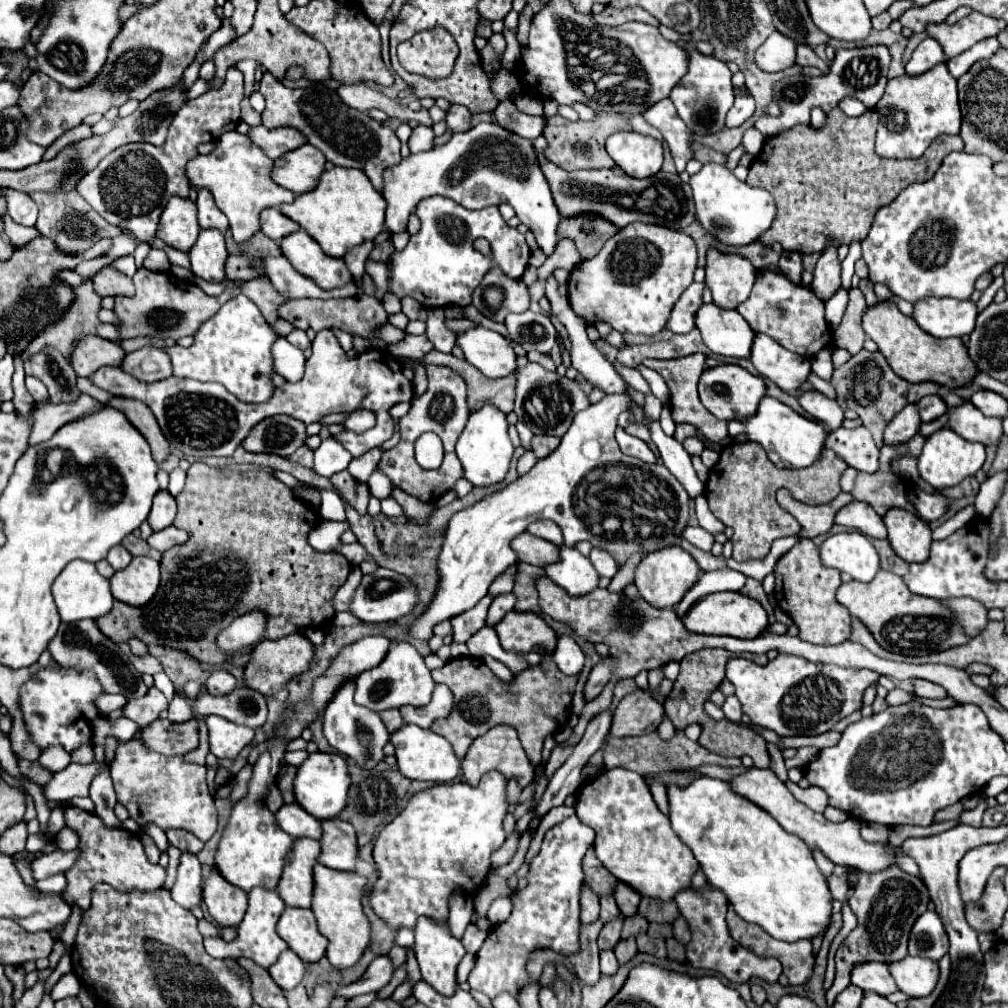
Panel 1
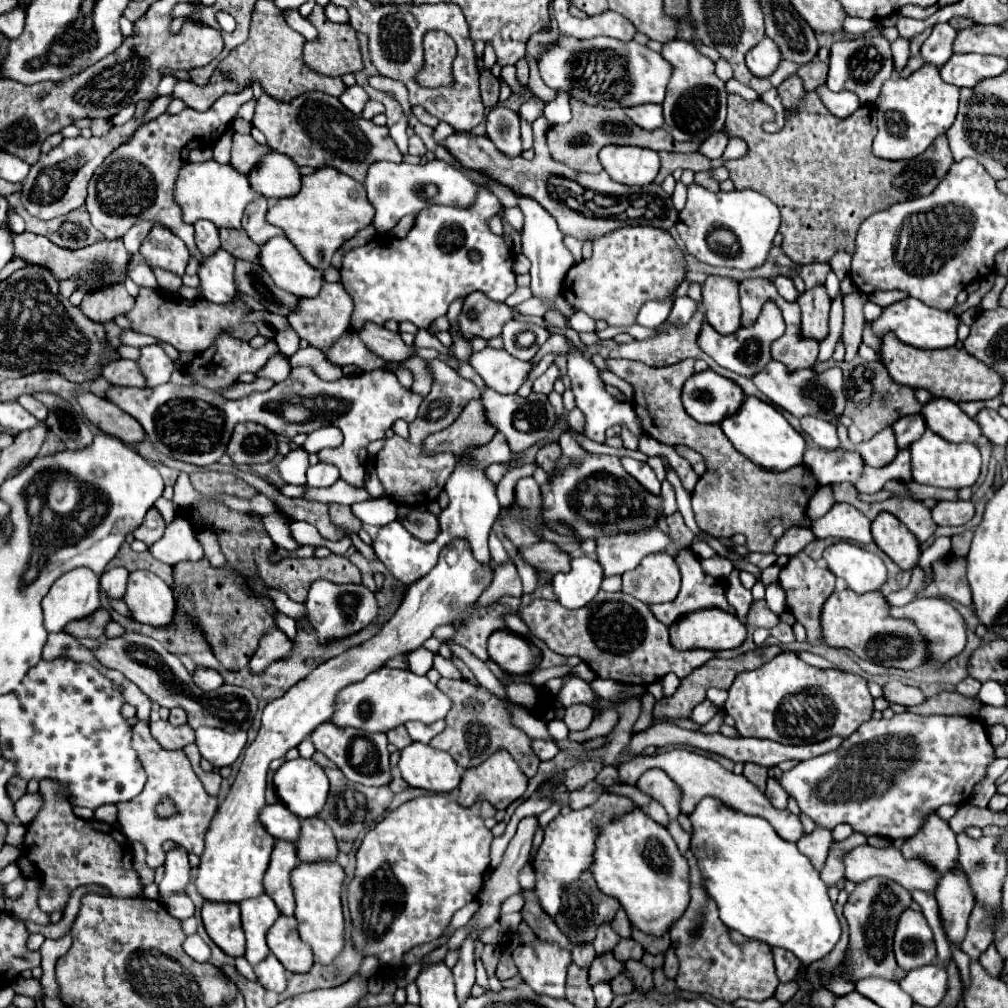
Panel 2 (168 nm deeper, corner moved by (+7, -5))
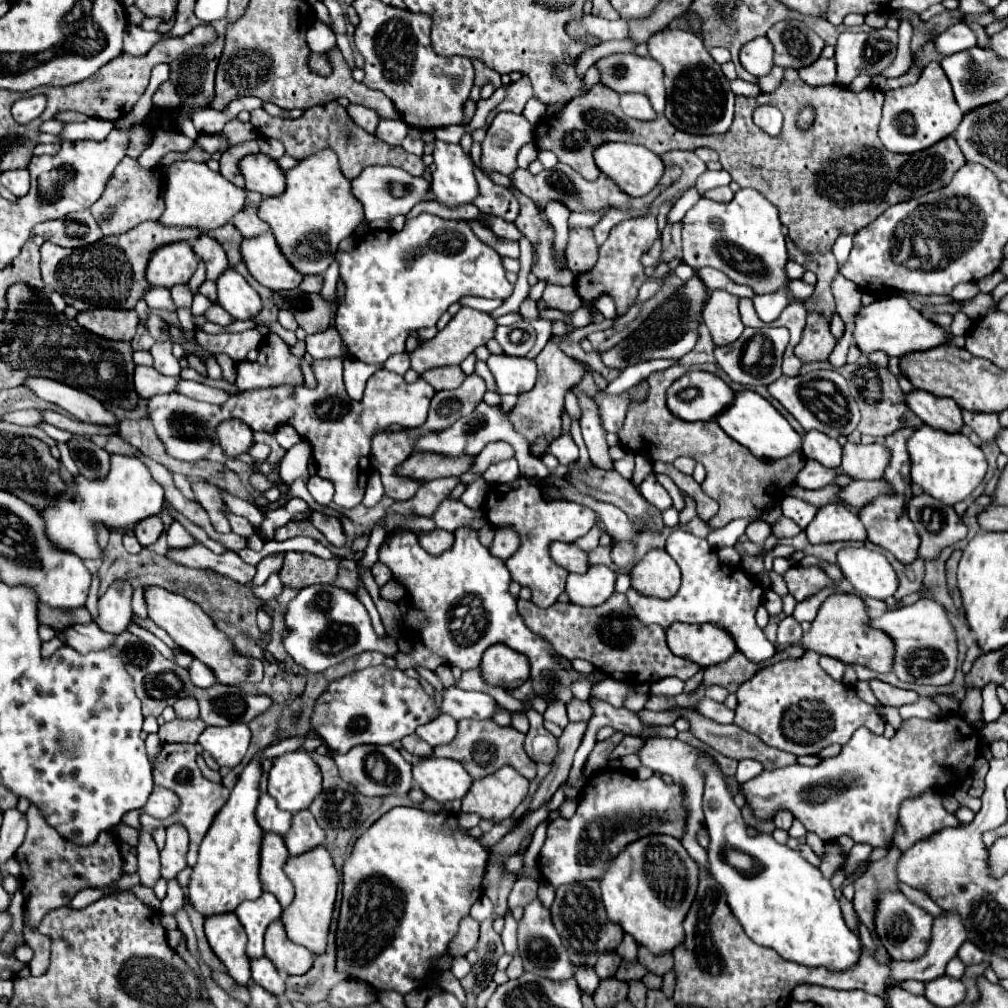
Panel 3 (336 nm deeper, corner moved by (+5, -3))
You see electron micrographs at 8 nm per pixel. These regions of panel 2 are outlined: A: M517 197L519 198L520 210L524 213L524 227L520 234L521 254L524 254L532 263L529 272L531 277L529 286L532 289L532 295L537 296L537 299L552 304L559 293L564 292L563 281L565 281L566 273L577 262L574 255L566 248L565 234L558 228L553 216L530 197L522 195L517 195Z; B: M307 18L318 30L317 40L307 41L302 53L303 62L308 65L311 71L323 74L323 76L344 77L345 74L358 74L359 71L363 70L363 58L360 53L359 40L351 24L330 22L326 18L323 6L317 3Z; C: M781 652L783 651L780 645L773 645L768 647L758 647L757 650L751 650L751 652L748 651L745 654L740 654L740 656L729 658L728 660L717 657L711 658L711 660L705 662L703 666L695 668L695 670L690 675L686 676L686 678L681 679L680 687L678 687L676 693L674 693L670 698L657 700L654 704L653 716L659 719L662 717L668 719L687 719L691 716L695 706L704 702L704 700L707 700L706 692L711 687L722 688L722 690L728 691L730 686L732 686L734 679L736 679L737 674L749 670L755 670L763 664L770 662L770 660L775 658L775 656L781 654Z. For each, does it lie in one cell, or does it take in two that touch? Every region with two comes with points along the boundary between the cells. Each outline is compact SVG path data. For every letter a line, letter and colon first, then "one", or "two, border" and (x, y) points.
A: one
B: one
C: one

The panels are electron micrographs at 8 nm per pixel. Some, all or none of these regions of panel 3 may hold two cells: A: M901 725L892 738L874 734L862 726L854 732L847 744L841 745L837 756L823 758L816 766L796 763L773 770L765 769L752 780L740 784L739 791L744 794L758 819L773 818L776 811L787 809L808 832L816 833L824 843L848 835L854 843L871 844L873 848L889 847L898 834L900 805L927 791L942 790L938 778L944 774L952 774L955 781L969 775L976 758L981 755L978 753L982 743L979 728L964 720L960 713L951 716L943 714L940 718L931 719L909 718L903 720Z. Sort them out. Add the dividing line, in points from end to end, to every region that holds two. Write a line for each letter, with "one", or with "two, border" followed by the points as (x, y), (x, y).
A: one

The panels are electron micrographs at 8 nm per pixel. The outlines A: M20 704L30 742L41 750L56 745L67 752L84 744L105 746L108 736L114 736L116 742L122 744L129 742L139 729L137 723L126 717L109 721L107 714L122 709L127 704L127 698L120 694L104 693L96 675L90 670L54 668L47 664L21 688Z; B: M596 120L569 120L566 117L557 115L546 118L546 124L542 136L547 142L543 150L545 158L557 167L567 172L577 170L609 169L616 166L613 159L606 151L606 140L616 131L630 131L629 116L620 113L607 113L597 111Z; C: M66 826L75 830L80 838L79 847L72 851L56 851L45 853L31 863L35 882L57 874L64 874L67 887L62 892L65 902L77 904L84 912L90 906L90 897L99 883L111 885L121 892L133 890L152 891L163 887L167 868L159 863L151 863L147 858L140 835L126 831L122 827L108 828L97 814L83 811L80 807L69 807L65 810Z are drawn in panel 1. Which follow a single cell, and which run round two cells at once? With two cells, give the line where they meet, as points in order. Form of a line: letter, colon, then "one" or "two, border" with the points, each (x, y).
A: two, border (104, 693), (94, 701), (95, 705), (106, 714)
B: one
C: two, border (77, 848), (80, 850), (80, 854), (64, 874)

